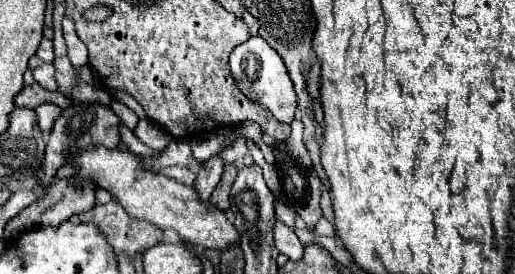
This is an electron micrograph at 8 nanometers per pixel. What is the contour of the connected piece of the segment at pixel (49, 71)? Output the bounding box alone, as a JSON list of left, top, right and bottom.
[30,56,58,92]

